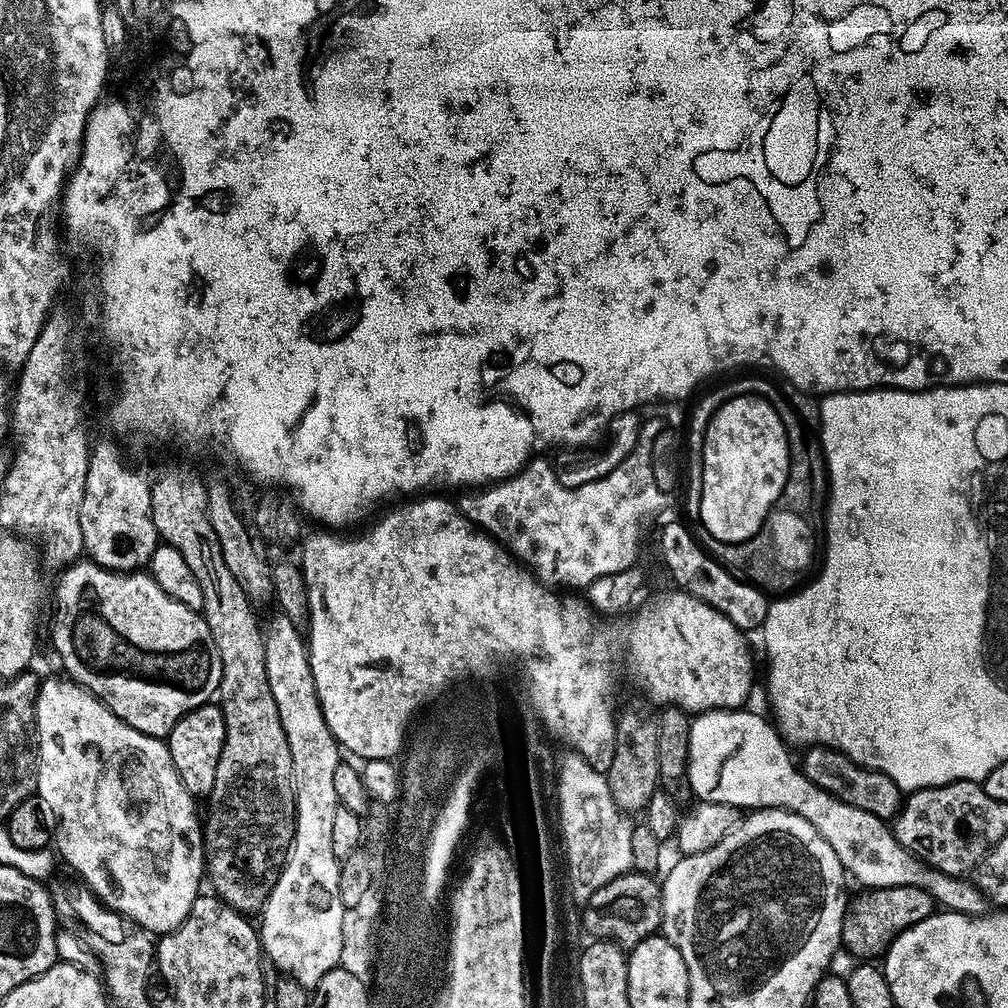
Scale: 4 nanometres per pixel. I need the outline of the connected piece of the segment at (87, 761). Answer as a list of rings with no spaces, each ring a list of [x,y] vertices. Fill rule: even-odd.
[[[63,678],[64,680],[44,680],[41,683],[39,690],[36,692],[36,723],[34,725],[34,751],[36,754],[36,790],[35,795],[39,797],[51,813],[51,819],[54,821],[54,848],[60,856],[73,868],[75,875],[86,885],[86,887],[93,892],[97,898],[104,903],[107,908],[113,908],[118,914],[122,914],[126,918],[130,918],[135,924],[143,926],[144,931],[149,934],[163,934],[165,932],[173,932],[181,922],[186,918],[186,914],[190,914],[190,906],[194,906],[196,897],[201,895],[202,888],[200,888],[200,880],[205,879],[206,869],[204,866],[204,833],[202,831],[202,820],[198,815],[196,817],[197,801],[186,790],[186,786],[182,786],[182,778],[178,778],[178,770],[174,770],[174,762],[170,758],[170,750],[167,743],[161,737],[147,736],[138,730],[134,730],[134,726],[130,726],[126,722],[122,722],[122,718],[118,718],[108,707],[104,705],[103,700],[99,700],[92,692],[87,692],[81,684],[76,683],[71,678]]]

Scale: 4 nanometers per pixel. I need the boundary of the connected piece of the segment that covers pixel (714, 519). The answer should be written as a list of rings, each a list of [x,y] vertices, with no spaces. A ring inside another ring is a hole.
[[[747,395],[730,398],[712,416],[705,432],[704,453],[702,454],[702,492],[699,523],[703,531],[709,532],[722,542],[737,544],[746,542],[766,522],[770,510],[786,486],[790,454],[788,439],[783,429],[782,419],[774,406],[763,396]]]

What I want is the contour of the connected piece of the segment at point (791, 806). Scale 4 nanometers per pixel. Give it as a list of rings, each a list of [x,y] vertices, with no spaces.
[[[719,708],[716,712],[701,712],[692,720],[690,738],[688,739],[688,775],[696,800],[700,802],[722,802],[741,810],[755,810],[757,808],[787,808],[789,812],[796,812],[838,854],[838,862],[842,862],[845,873],[852,876],[858,883],[864,884],[865,889],[889,888],[890,886],[918,886],[930,893],[935,903],[947,911],[966,913],[968,915],[985,915],[990,908],[988,900],[976,887],[973,881],[963,877],[948,876],[944,872],[932,868],[898,842],[895,831],[885,821],[879,820],[874,814],[866,810],[858,810],[858,806],[850,806],[842,802],[837,796],[831,796],[826,790],[814,786],[810,778],[792,761],[789,745],[783,736],[771,723],[767,724],[756,712],[749,710],[729,710]]]

